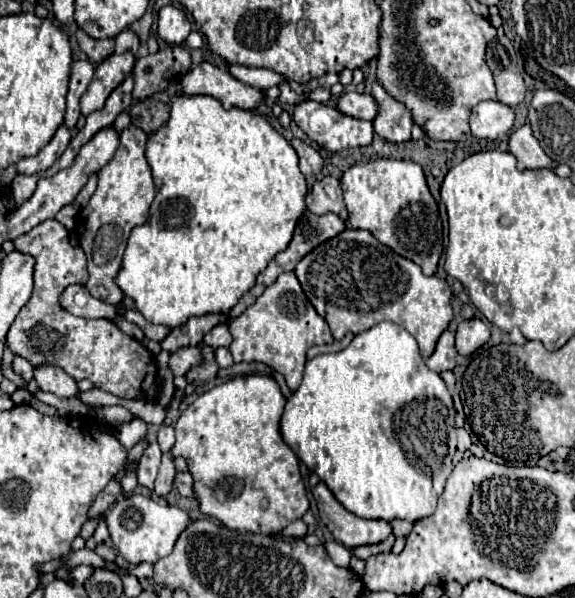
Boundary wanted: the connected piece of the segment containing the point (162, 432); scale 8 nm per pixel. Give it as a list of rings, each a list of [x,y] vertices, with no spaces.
[[[160,426],[158,430],[158,444],[162,448],[162,452],[168,452],[174,446],[174,428],[172,426]]]

